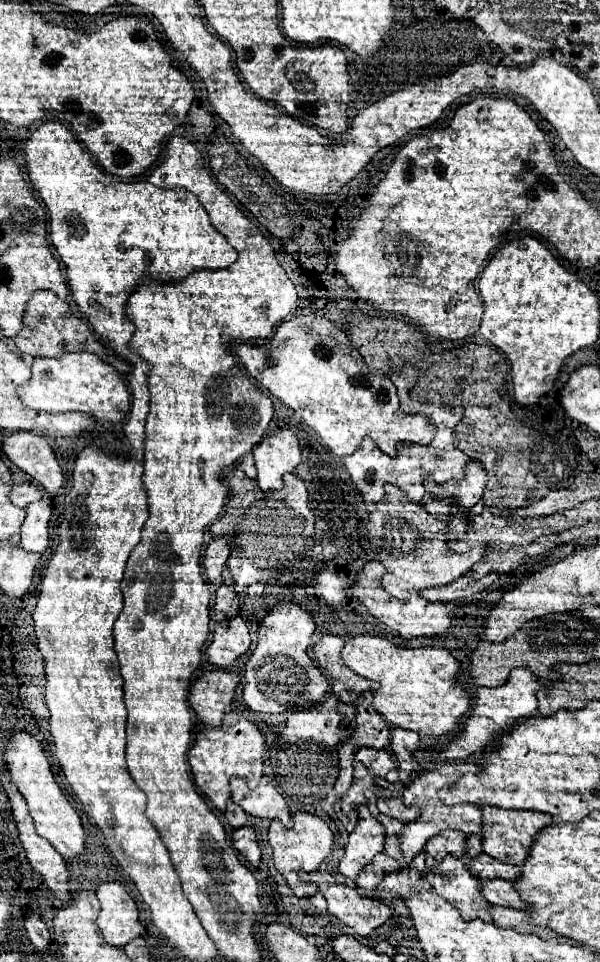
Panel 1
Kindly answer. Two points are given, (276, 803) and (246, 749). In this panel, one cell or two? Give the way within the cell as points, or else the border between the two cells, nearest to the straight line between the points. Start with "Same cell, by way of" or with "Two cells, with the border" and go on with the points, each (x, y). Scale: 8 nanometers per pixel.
Two cells, with the border (231, 801), (230, 782), (232, 778), (245, 778), (247, 780), (247, 783), (249, 784), (249, 787), (259, 786), (264, 781)

